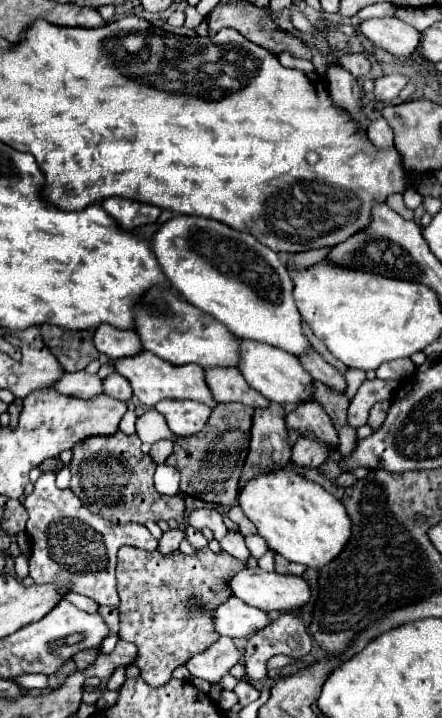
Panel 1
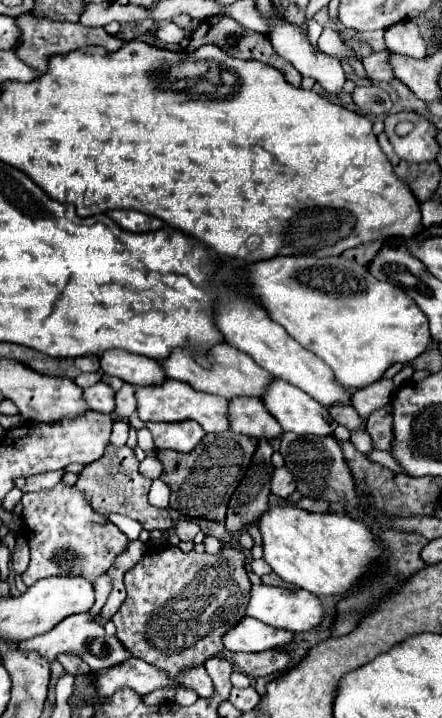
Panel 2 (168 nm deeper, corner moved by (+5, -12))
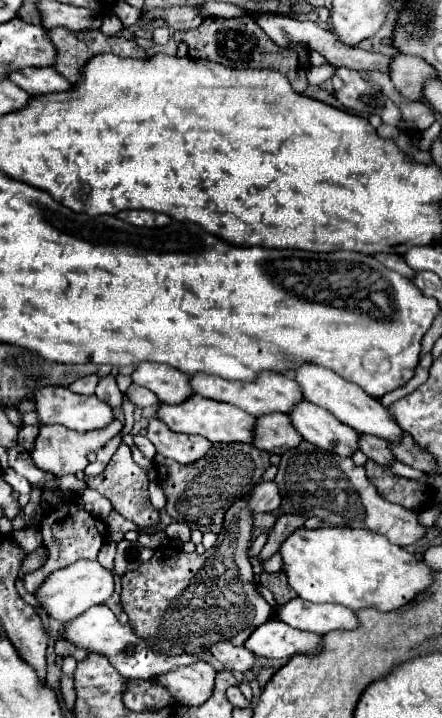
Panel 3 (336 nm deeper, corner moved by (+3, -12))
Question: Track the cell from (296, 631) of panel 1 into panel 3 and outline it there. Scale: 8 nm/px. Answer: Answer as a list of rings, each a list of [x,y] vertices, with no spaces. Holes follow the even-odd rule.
[[[215,644],[209,648],[209,652],[223,664],[225,670],[231,672],[249,672],[255,666],[255,656],[243,646],[231,646],[231,644]]]

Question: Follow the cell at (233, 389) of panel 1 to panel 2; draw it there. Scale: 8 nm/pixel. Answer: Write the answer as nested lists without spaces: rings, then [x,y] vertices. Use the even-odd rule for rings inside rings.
[[[235,398],[229,402],[231,430],[235,434],[251,436],[257,440],[275,440],[283,434],[279,422],[267,412],[265,404],[255,398]]]

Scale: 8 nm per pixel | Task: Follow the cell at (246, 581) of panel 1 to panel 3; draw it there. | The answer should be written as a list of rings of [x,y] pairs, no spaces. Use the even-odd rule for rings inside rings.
[[[293,598],[287,604],[275,606],[275,618],[297,628],[315,632],[319,636],[331,630],[349,630],[357,626],[355,612],[341,604],[315,604],[301,598]]]

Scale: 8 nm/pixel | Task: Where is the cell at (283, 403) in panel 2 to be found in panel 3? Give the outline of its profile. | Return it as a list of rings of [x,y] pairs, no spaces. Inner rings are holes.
[[[305,398],[293,404],[289,418],[293,420],[293,428],[317,448],[335,452],[339,456],[351,456],[351,452],[357,450],[357,430],[341,424],[331,416],[331,412]]]

